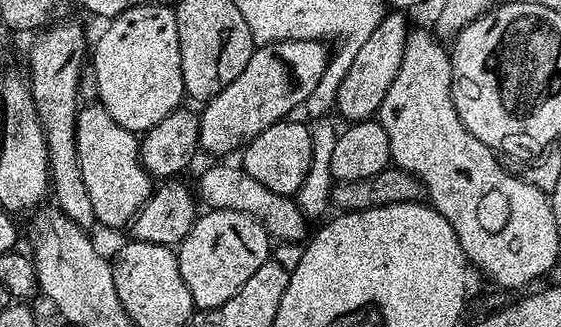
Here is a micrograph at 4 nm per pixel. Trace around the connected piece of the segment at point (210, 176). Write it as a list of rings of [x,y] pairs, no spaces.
[[[217,162],[215,166],[203,171],[195,184],[195,192],[200,203],[208,209],[239,210],[248,216],[253,216],[265,228],[272,239],[284,243],[296,243],[302,241],[307,230],[307,217],[292,197],[275,194],[260,185],[244,168],[234,164],[229,166],[227,162]]]

